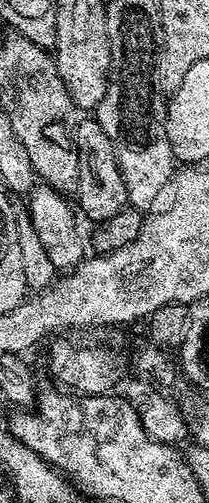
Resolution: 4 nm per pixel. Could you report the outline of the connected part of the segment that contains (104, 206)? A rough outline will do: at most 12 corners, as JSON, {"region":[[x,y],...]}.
{"region":[[97,118],[74,124],[76,207],[103,223],[127,206],[116,149]]}

